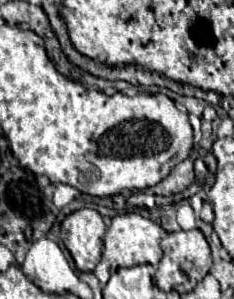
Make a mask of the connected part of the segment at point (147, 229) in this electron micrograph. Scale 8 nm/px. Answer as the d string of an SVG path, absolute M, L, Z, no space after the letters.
M128 211L124 215L116 215L107 227L104 236L104 253L102 257L110 263L112 269L118 267L136 267L142 263L150 263L150 265L158 265L158 261L162 259L162 249L160 249L160 241L162 241L162 227L156 225L150 219L144 219L142 215Z

